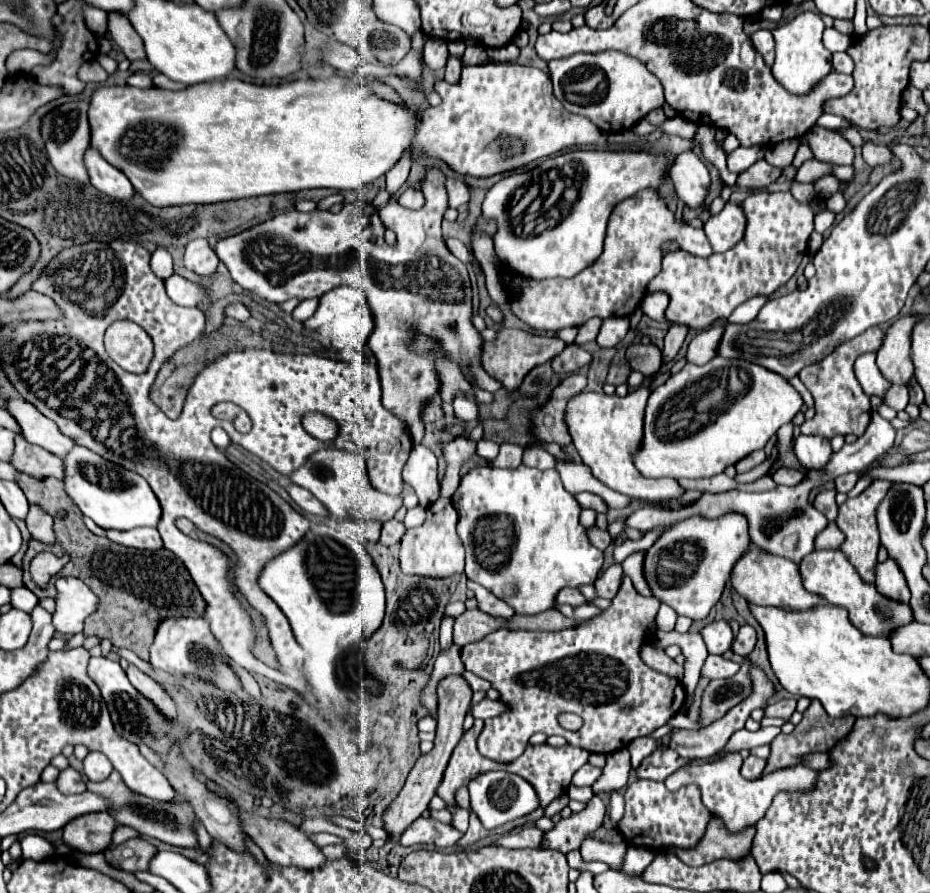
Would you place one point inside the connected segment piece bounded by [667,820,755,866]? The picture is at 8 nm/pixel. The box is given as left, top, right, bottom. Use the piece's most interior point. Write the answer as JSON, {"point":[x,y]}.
{"point":[717,843]}

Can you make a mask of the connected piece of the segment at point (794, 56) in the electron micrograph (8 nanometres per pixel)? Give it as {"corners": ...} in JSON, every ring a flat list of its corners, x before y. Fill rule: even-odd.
{"corners":[[803,12,795,16,791,22,787,22,785,26,773,30,777,56,771,72,775,80,781,80,781,84,785,84,785,88,795,96,809,94,831,72,831,52,821,42,823,30,825,24,821,16,815,12]]}

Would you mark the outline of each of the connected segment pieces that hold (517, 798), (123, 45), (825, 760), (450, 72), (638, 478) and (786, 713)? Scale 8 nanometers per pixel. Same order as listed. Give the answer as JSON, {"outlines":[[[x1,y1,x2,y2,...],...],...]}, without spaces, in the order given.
{"outlines":[[[487,772,477,776,475,780,469,782,469,794,471,794,471,806,473,812,479,816,481,824,487,830,495,830,497,826,503,826,515,818,521,818,533,810,539,808,539,800,537,800,537,792,533,790,533,786,511,772]],[[117,12,109,14,109,34,113,36,115,44,123,50,129,62,135,60,145,60,145,50,143,50,143,40,135,32,135,28,129,24,127,16,121,16]],[[815,752,813,756,809,756,809,760,805,760,805,768,813,768,813,770,823,770,829,766,829,754,823,752]],[[449,58,447,62,447,68,445,68,445,80,449,84,455,84,459,81,461,75,461,62,457,58]],[[645,386,631,390,627,396,607,396,607,394,595,394,595,392,581,392,575,396,565,412,565,422,569,426,573,444,583,460,585,466,591,468,591,474,609,486,615,492,621,492,625,496,659,504,665,500,675,500,685,494,685,490,677,484,677,480,661,480,661,478,645,478,641,472,637,472,637,466,633,464,633,452,641,446,643,436,643,416,645,416,645,404,649,398,649,390]],[[797,698,779,700,779,702,775,702,775,704,769,704,769,706,765,708,765,716,777,716,777,718,789,720,791,714,795,712,795,704,797,704]]]}

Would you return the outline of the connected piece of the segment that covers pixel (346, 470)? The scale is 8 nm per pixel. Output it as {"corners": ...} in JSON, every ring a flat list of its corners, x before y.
{"corners":[[325,448,313,454,299,470,291,474,291,480,297,486,309,490,333,516,339,516,342,521,347,520,347,529,337,529,337,532,347,534,347,538,359,540,365,550,369,541,379,540,382,524,393,518,397,508,403,504,401,496,389,496,373,490,367,478,365,460,361,456,335,448]]}

